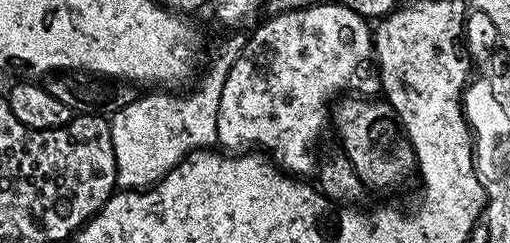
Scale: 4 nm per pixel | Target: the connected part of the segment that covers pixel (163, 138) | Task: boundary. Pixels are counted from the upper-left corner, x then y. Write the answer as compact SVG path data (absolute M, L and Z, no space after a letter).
M228 40L213 58L212 65L205 70L204 77L195 81L197 84L193 92L185 96L171 96L168 90L152 90L149 96L137 95L126 106L111 113L110 138L114 142L116 182L121 189L150 188L191 152L216 144L216 115L222 86L226 86L226 74L230 74L237 55L238 44Z

